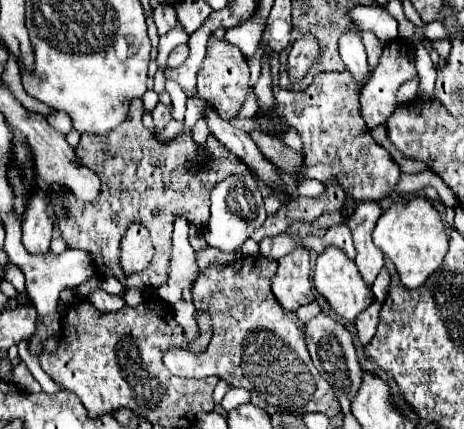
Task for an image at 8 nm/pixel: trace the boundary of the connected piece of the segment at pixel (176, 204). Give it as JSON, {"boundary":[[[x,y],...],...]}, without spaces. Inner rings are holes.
{"boundary":[[[141,100],[131,102],[129,122],[131,122],[131,138],[125,140],[125,136],[119,140],[119,148],[115,148],[113,156],[105,150],[105,138],[83,134],[81,142],[75,150],[81,164],[91,168],[103,184],[103,192],[97,202],[85,204],[77,200],[73,194],[69,196],[71,202],[71,216],[63,218],[57,216],[59,230],[63,240],[69,244],[69,248],[85,250],[93,256],[97,272],[103,276],[115,276],[121,280],[125,288],[139,288],[149,290],[157,288],[169,278],[169,254],[171,254],[173,218],[175,214],[185,216],[195,226],[207,226],[209,222],[209,192],[215,186],[215,182],[225,180],[233,174],[245,174],[257,178],[257,174],[243,164],[231,150],[221,146],[221,142],[215,136],[209,136],[205,142],[205,150],[197,150],[197,146],[191,142],[191,136],[181,136],[171,142],[159,142],[141,122],[143,116],[143,104]],[[141,222],[149,234],[151,242],[155,246],[155,256],[151,264],[135,272],[131,276],[125,276],[121,264],[111,264],[111,256],[119,252],[121,234],[129,228],[129,224]]]}

